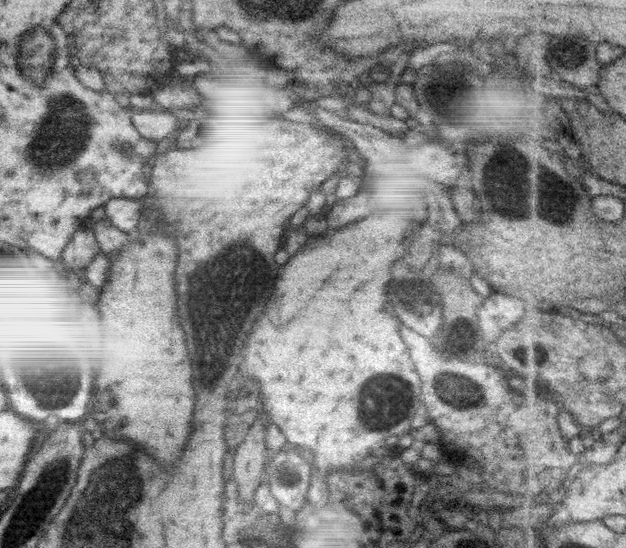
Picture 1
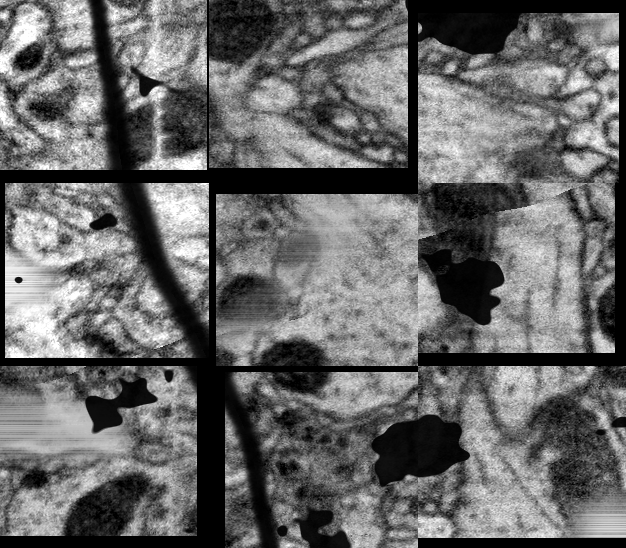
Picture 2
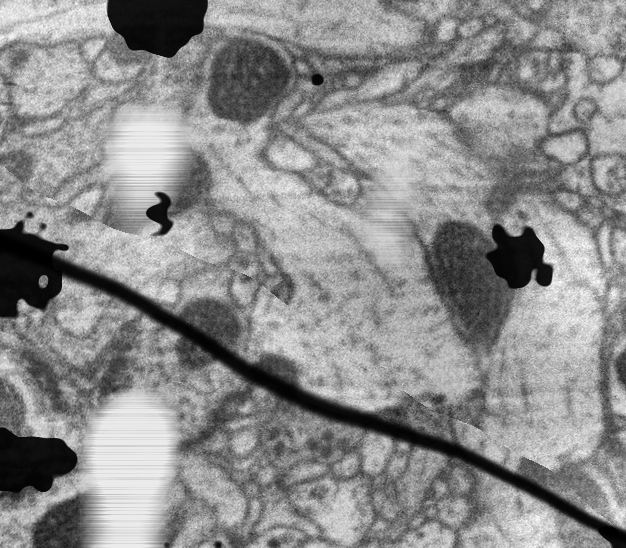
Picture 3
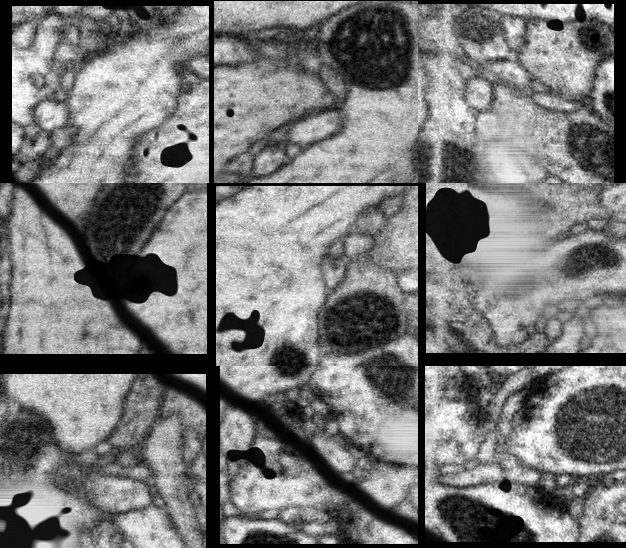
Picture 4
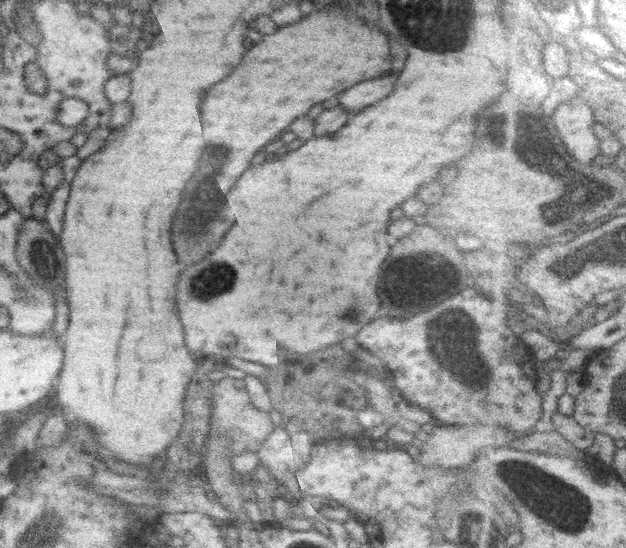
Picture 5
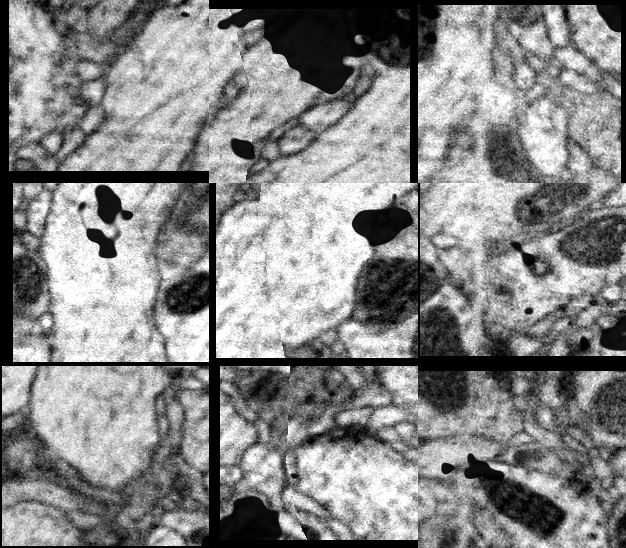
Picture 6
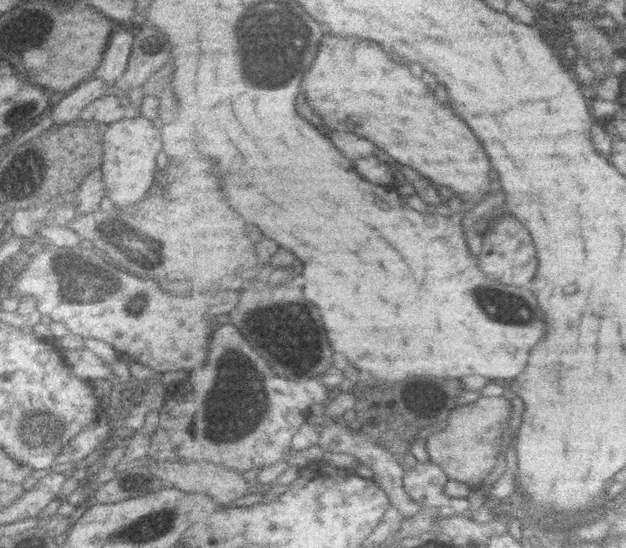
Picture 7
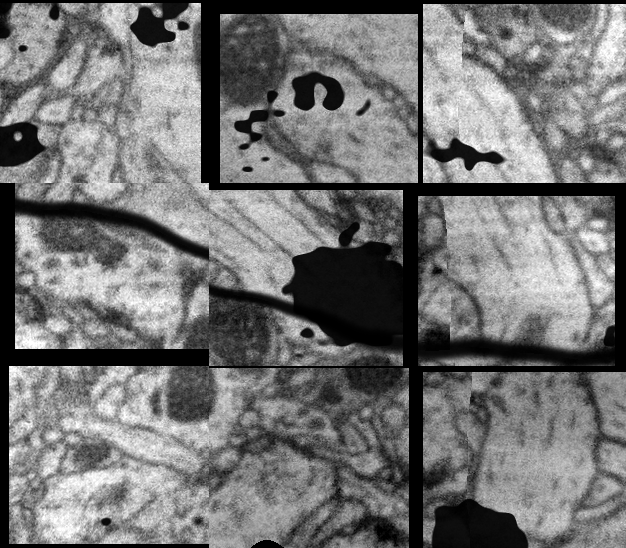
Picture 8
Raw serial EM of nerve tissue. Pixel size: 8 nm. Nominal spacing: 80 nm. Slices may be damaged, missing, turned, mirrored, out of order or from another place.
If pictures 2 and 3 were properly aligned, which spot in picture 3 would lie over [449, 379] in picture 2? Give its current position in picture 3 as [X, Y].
[425, 421]

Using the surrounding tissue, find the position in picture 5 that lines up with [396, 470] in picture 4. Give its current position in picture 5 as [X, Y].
[455, 430]

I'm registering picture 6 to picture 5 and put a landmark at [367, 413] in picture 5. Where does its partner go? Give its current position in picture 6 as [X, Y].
[355, 413]

